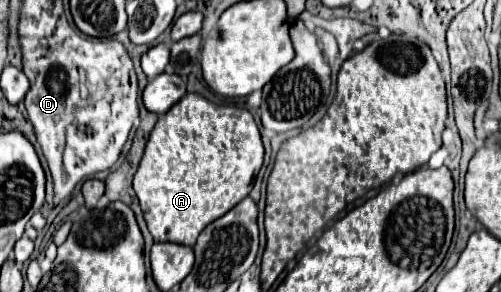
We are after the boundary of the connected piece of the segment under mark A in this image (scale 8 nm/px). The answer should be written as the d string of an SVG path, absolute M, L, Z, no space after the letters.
M186 94L164 116L158 118L138 172L134 174L134 190L154 242L174 242L194 246L198 234L216 218L224 216L252 190L254 176L262 168L264 146L260 130L246 108L220 106L200 94Z

